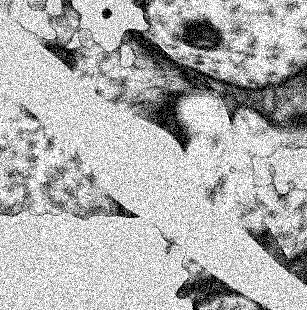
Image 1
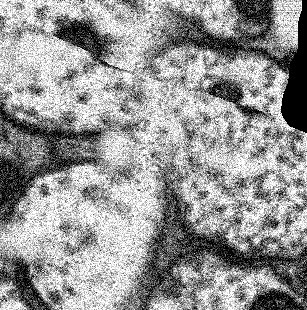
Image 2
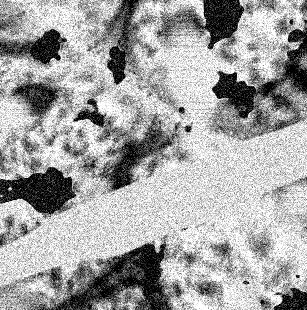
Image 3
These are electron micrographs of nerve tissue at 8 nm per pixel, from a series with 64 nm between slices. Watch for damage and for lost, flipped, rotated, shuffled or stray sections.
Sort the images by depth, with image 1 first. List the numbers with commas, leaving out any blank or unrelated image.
1, 3, 2

